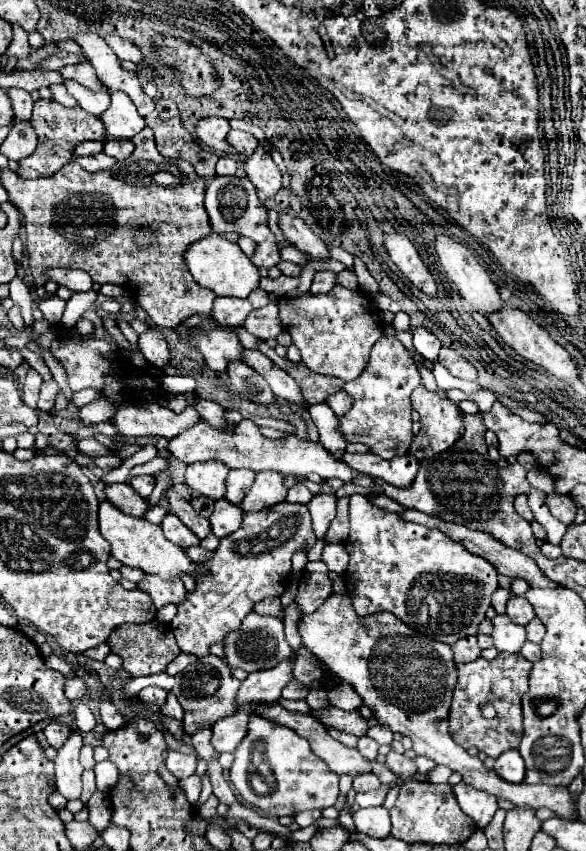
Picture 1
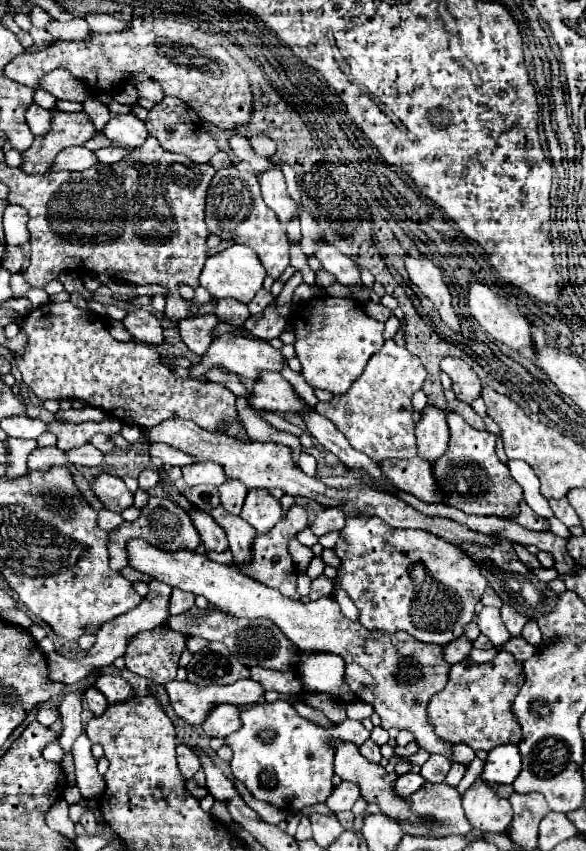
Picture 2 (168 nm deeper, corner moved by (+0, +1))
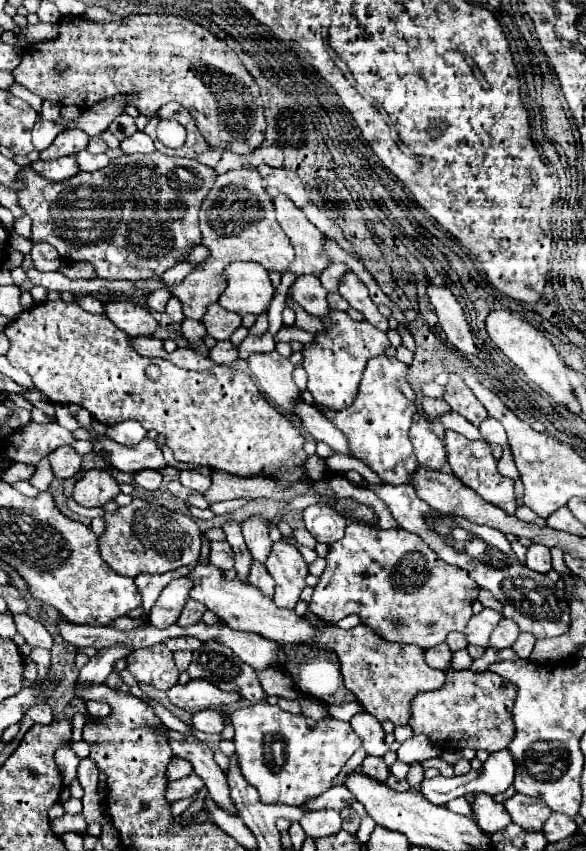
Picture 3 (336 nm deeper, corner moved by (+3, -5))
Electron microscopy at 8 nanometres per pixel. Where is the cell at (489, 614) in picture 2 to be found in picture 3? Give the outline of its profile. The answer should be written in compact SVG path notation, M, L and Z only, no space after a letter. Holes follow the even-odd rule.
M484 608L480 614L472 616L468 626L464 628L466 642L468 644L478 644L478 646L488 646L490 632L496 628L500 618L502 618L502 612L492 610L492 608Z

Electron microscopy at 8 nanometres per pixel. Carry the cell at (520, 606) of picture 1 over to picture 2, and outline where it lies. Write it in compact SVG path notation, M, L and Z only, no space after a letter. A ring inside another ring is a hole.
M503 606L503 608L501 608L501 616L503 616L503 622L505 622L505 626L509 628L511 636L521 634L521 630L523 630L523 626L525 626L525 622L527 622L527 618L525 618L523 614L519 614L513 606Z

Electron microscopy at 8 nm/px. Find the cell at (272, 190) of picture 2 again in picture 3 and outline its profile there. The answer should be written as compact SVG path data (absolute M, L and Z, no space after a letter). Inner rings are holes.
M278 194L274 198L274 208L278 224L282 226L282 230L286 232L296 250L294 262L284 272L290 272L294 276L302 274L320 276L330 264L328 254L324 252L326 240L322 232L312 222L308 222L308 218L302 214L302 210L294 206L294 202L290 202L290 198Z

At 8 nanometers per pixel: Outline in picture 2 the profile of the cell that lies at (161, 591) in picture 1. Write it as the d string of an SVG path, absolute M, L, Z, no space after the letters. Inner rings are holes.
M175 590L171 592L171 600L169 600L169 612L171 614L183 614L187 612L191 606L195 604L195 598L191 592L181 592L181 590Z

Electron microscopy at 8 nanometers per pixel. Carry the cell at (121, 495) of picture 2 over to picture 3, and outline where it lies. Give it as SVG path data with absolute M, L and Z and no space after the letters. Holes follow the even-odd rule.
M86 470L76 480L72 498L86 508L94 508L114 500L116 494L120 494L118 482L106 470Z

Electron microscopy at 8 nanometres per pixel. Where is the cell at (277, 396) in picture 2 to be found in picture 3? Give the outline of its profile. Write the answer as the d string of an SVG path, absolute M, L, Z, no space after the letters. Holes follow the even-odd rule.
M300 400L296 404L296 416L300 418L302 426L320 442L326 442L334 452L338 454L348 454L350 456L350 448L348 448L348 438L334 426L330 424L322 412L318 412L316 406L306 404L304 400Z

